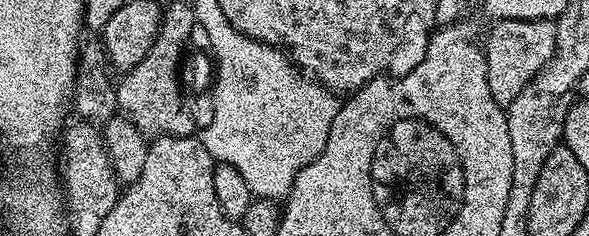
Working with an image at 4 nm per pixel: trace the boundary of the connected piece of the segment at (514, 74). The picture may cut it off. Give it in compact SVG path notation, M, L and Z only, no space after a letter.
M505 17L495 22L497 25L488 33L488 42L483 42L482 48L486 59L486 75L490 95L502 107L506 107L520 92L546 67L546 63L556 50L556 26L548 19L533 19L531 17Z

